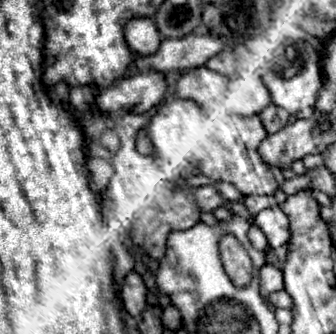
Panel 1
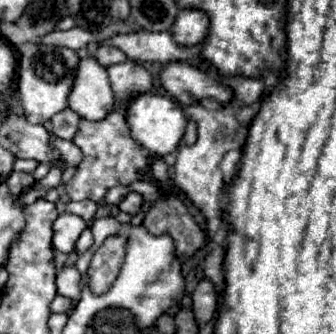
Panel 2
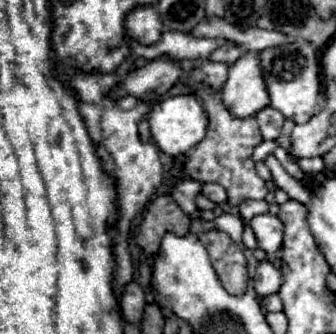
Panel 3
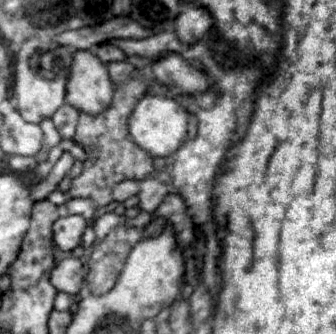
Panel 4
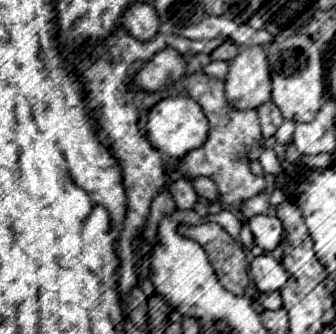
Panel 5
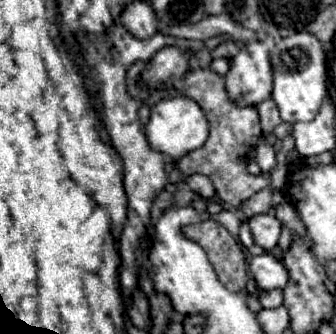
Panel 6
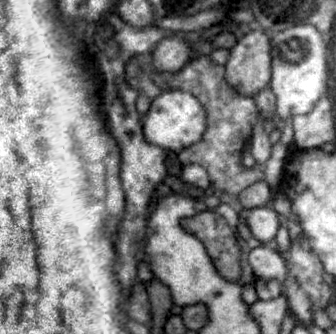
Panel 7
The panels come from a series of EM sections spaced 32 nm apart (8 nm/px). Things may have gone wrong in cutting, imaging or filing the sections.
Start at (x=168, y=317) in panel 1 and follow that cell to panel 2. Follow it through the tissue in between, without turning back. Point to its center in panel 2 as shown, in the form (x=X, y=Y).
(x=165, y=325)

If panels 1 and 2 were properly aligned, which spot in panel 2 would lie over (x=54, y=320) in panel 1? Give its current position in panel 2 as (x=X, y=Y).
(x=282, y=328)

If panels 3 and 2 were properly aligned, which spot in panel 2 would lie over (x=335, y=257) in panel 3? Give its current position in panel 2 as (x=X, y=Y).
(x=0, y=257)

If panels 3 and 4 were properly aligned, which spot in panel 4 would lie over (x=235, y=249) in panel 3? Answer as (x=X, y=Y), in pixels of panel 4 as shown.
(x=100, y=249)

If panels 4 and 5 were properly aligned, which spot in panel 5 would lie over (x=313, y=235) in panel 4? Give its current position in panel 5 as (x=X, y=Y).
(x=22, y=235)

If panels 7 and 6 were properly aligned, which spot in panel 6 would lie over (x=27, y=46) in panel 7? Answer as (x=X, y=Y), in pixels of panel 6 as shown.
(x=22, y=40)

